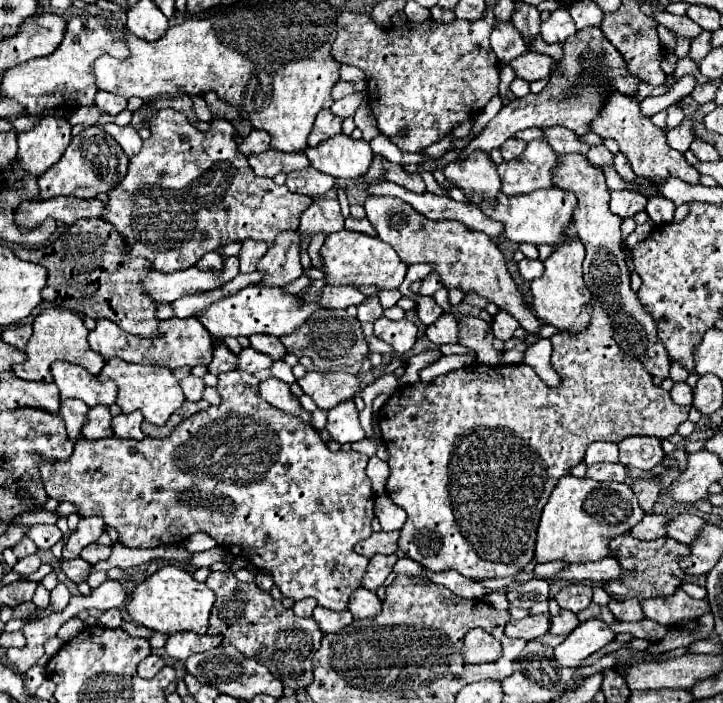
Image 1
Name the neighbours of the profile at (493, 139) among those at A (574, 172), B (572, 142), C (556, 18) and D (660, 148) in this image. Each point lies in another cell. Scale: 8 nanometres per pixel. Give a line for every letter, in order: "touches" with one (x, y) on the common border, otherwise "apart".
A: apart
B: touches (564, 127)
C: touches (569, 37)
D: touches (606, 100)

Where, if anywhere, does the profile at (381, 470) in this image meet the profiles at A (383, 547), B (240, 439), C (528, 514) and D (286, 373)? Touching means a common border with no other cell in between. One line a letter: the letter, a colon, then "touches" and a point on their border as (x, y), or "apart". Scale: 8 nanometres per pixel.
A: apart
B: touches (369, 477)
C: touches (388, 477)
D: apart

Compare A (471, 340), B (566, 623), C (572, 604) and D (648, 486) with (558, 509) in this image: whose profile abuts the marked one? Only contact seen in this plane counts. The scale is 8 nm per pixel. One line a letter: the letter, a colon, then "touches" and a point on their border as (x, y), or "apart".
A: apart
B: apart
C: apart
D: touches (636, 498)

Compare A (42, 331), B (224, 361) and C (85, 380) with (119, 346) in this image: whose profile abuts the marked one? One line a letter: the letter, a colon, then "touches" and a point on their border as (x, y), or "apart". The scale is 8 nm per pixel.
A: touches (93, 349)
B: touches (212, 353)
C: apart

